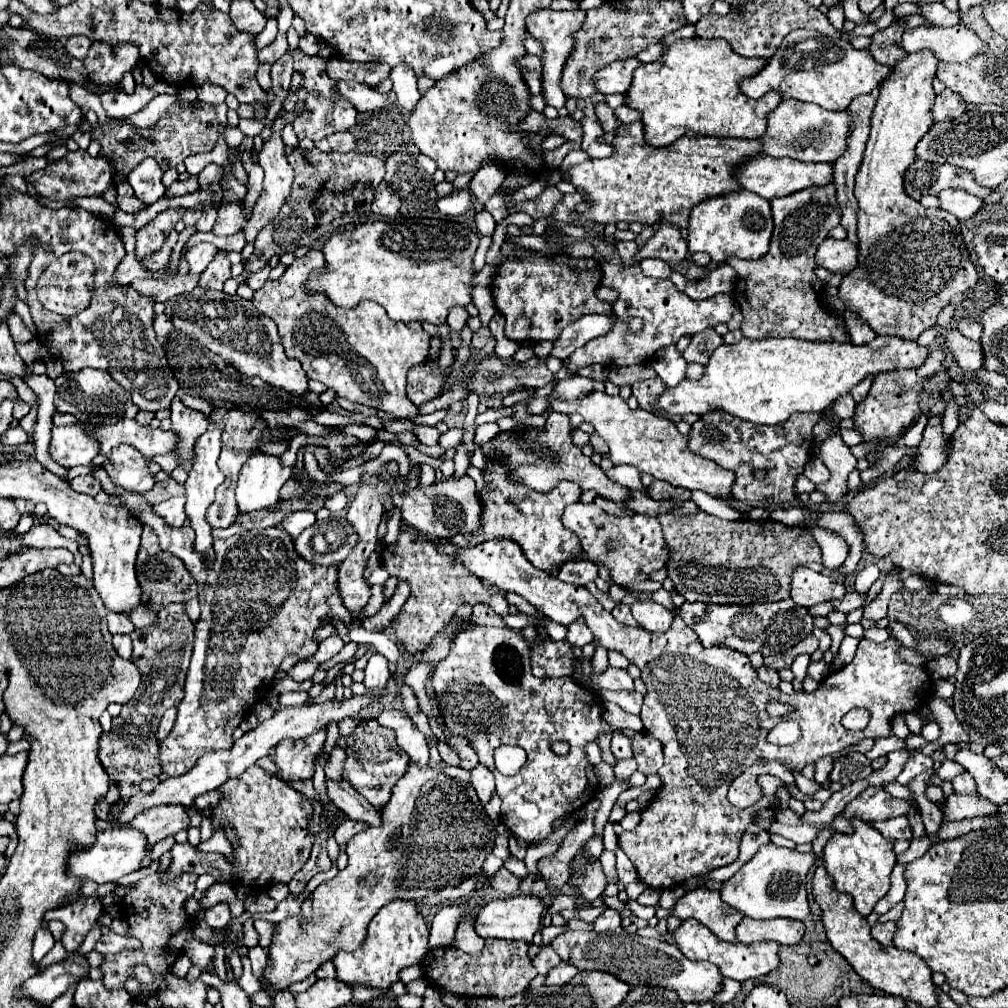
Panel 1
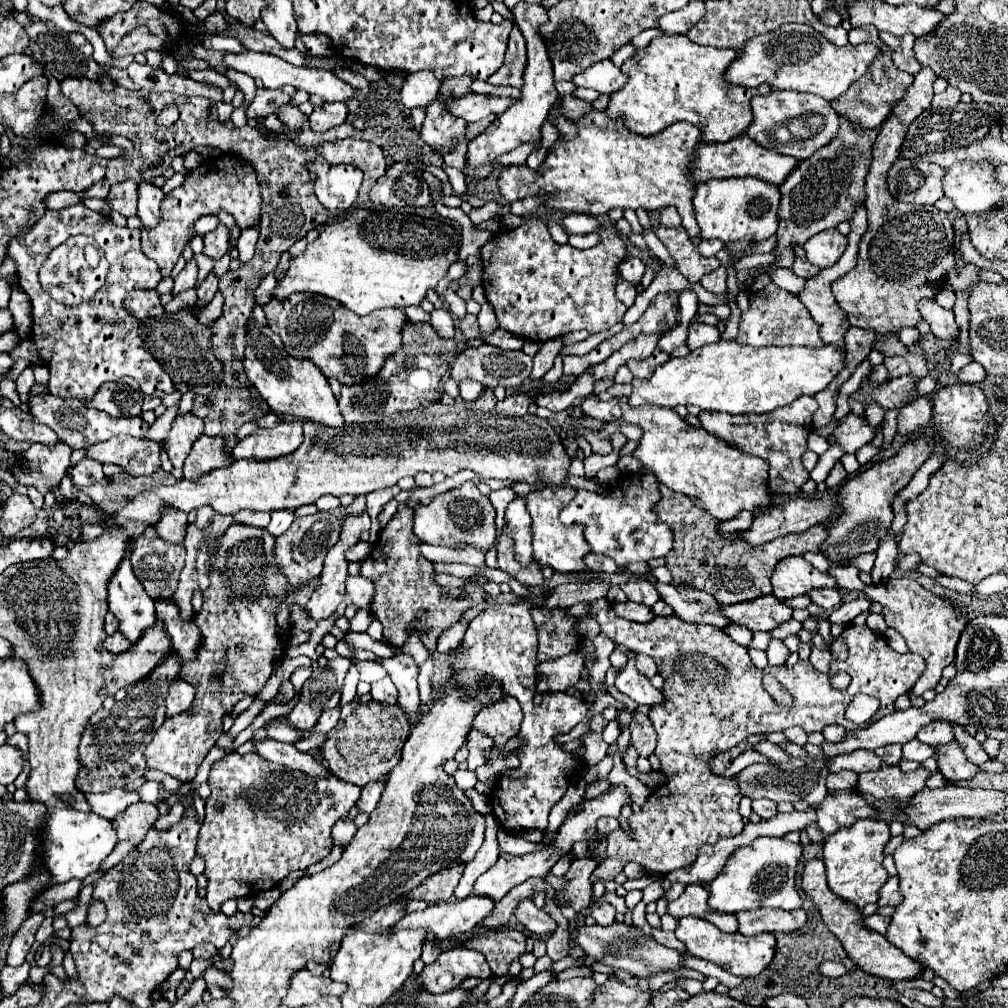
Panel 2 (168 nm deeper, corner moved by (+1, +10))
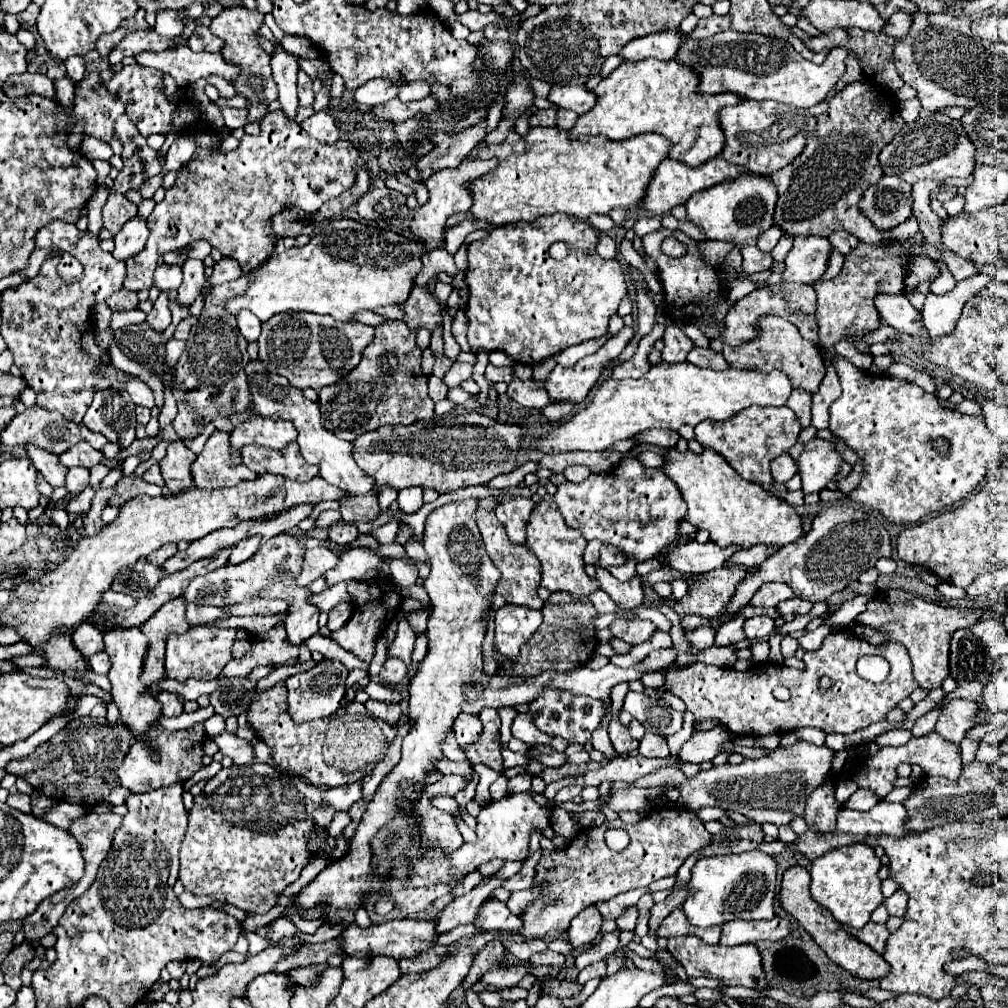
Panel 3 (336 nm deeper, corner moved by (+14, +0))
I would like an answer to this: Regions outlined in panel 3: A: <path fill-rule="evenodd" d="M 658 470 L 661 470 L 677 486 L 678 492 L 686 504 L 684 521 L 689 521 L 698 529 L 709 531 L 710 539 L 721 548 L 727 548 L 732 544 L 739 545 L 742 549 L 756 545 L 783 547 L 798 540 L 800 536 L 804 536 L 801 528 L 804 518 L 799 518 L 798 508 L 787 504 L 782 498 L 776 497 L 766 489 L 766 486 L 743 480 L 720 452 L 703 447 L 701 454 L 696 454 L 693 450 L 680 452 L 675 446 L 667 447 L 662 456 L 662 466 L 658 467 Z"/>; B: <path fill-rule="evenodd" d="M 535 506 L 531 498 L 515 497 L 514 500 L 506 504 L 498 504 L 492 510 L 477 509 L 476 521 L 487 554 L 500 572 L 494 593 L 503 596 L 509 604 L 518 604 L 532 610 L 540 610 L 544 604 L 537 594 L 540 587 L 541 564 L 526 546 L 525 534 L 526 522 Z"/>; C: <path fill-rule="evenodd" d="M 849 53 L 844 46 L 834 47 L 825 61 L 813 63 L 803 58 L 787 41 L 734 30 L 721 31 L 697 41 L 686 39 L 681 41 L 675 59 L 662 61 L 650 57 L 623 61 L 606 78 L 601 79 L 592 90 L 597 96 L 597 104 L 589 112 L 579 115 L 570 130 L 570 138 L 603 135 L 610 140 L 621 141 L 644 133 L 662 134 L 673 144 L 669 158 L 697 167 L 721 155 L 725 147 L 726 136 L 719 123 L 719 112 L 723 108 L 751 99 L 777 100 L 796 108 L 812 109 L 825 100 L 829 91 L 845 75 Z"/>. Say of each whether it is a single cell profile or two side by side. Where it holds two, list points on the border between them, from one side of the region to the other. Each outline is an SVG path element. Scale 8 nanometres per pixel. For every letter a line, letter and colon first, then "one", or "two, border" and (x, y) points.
A: one
B: two, border (494, 509), (496, 519), (501, 524), (508, 539), (516, 546), (525, 545)
C: two, border (674, 59), (688, 65), (699, 76), (697, 89), (700, 92), (732, 92), (743, 99)

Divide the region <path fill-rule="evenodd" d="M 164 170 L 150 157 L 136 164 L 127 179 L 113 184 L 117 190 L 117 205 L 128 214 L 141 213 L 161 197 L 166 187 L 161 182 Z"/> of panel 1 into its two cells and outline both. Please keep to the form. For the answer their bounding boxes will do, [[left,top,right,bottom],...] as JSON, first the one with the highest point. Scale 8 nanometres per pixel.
[[126,157,166,205],[113,180,148,214]]

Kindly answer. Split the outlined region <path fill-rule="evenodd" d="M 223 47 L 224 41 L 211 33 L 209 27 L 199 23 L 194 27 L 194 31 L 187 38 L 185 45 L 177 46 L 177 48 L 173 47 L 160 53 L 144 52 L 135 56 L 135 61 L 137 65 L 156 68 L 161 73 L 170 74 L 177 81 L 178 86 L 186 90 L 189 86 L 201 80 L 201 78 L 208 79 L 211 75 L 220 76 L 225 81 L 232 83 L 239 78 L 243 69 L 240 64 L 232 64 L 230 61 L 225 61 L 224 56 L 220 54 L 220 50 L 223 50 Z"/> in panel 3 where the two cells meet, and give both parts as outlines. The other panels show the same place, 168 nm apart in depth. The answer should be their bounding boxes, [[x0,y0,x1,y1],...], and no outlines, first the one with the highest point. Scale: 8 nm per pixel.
[[186,23,224,53],[135,44,243,90]]

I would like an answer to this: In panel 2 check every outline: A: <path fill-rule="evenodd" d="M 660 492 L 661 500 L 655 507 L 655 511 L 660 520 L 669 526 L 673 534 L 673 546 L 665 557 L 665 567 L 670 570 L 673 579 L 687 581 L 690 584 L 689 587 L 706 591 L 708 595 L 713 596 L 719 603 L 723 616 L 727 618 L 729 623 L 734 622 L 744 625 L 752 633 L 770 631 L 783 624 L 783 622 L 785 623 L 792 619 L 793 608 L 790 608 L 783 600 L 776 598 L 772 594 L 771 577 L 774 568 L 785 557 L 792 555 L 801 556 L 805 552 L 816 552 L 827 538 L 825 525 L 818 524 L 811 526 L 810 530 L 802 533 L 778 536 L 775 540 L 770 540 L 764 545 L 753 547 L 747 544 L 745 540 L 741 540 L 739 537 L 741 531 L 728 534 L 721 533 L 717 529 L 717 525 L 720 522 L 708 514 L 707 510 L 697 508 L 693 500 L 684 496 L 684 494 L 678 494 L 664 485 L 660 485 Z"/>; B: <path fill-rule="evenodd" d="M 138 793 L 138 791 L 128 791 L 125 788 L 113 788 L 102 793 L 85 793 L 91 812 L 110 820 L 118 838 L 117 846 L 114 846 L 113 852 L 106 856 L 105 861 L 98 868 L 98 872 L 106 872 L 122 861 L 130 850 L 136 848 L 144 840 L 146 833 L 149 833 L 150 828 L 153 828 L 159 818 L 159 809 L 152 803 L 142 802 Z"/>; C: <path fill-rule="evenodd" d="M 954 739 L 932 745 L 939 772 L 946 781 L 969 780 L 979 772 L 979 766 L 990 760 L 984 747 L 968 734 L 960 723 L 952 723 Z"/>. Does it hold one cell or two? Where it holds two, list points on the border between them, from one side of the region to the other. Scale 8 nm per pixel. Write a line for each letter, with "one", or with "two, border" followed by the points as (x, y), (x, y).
A: two, border (771, 594), (745, 601), (720, 606)
B: two, border (140, 801), (130, 803), (110, 820)
C: two, border (954, 738), (961, 747), (963, 754), (978, 766)

